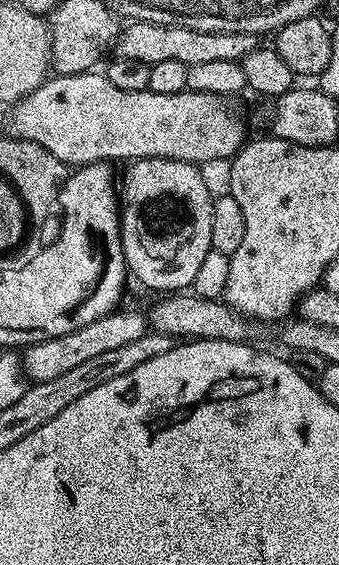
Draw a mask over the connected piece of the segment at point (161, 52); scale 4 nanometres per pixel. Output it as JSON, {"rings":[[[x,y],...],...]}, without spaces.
{"rings":[[[138,20],[129,23],[121,31],[114,45],[114,52],[119,59],[137,60],[151,65],[163,61],[177,61],[187,66],[198,66],[202,62],[243,61],[244,56],[250,54],[257,46],[256,36],[241,32],[203,32],[182,26]]]}

